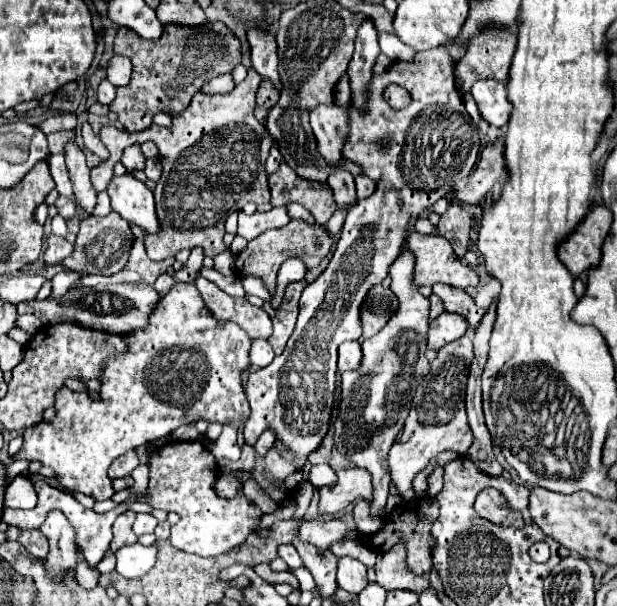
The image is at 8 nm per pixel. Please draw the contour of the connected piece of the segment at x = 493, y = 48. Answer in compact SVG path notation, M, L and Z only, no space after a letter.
M489 29L469 41L465 57L457 63L455 75L461 93L469 93L475 81L495 79L507 85L511 61L517 49L517 35L503 29Z

